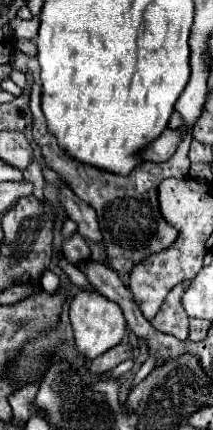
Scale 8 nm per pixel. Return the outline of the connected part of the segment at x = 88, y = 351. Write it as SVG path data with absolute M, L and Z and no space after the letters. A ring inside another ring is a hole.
M80 291L70 301L70 323L72 323L72 331L74 331L76 349L86 359L94 359L94 357L102 355L104 351L118 345L126 335L126 321L122 317L122 311L118 309L118 305L114 305L112 301L108 301L100 293Z

